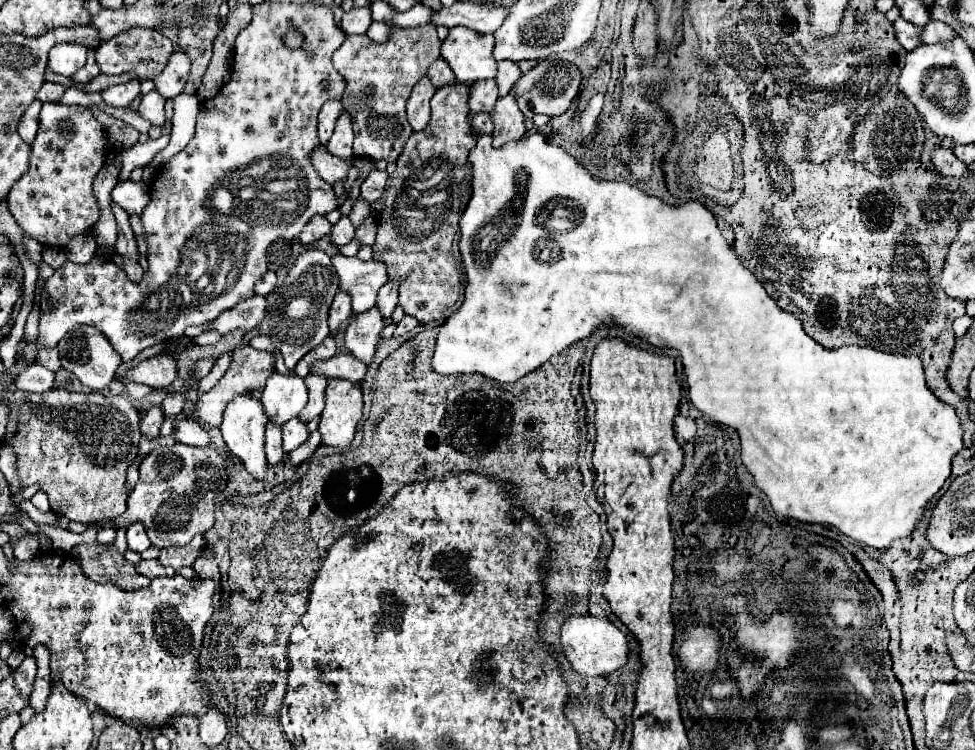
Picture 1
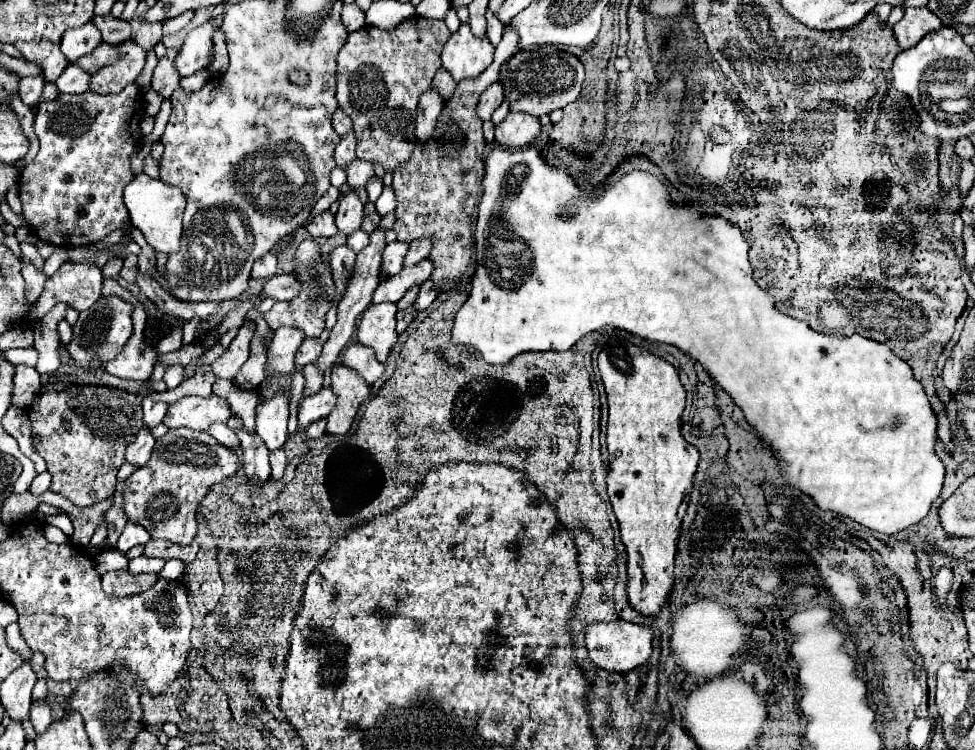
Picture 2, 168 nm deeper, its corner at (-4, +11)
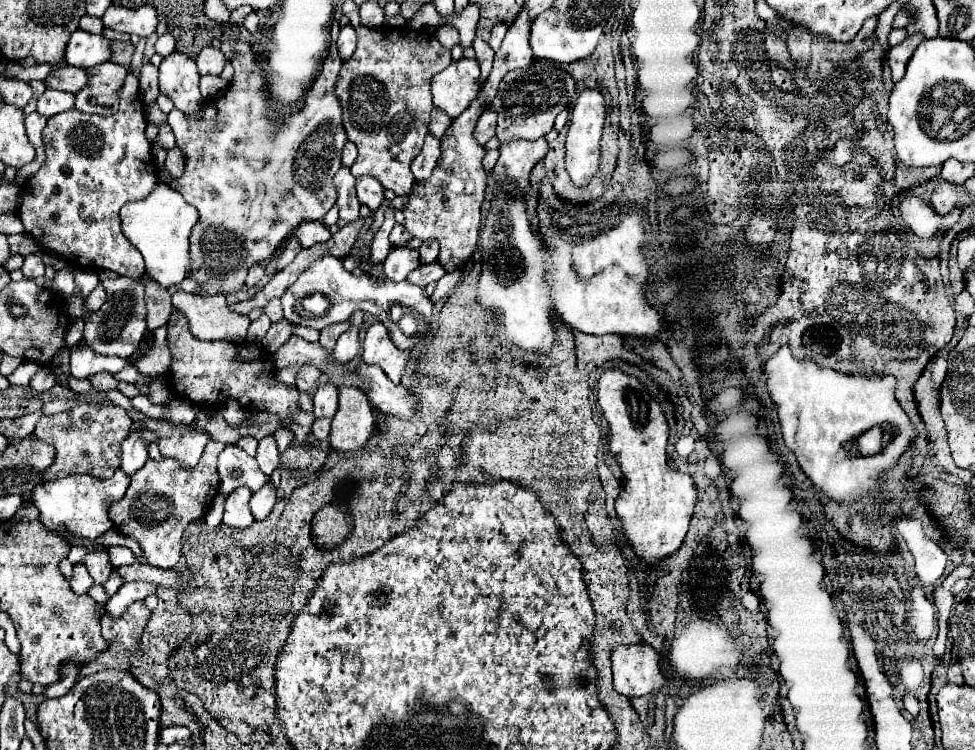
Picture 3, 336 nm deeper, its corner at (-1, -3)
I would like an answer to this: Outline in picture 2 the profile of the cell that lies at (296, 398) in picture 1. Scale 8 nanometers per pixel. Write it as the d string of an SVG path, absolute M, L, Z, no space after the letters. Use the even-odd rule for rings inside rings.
M277 391L267 401L261 401L255 409L255 433L265 441L267 449L279 449L287 441L287 421L289 421L289 395Z

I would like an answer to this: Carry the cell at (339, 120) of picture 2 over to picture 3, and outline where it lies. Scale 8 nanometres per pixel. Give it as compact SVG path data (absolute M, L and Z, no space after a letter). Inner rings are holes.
M348 141L348 143L344 145L344 149L342 149L342 165L350 167L350 165L356 161L356 155L358 155L356 145L354 145L352 141Z

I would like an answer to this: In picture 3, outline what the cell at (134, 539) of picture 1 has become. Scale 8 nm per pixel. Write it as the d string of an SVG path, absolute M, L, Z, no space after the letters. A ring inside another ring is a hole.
M108 547L108 557L110 557L112 567L130 565L136 561L136 555L128 547Z

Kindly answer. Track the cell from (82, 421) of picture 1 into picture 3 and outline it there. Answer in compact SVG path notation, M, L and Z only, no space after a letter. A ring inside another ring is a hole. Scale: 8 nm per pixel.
M80 403L66 413L40 417L34 435L56 447L56 461L44 471L44 481L50 481L54 477L66 477L72 473L88 473L100 479L112 477L120 463L120 443L128 437L130 429L132 419L118 405L98 407L90 403Z

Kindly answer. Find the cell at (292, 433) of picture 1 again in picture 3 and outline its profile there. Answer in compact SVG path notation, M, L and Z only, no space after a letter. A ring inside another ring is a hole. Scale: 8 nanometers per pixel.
M324 383L314 393L314 417L334 417L338 411L338 387Z

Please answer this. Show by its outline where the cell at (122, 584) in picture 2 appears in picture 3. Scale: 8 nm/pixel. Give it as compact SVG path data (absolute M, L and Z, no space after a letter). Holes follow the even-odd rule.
M144 603L130 605L118 621L102 615L102 635L104 639L108 639L108 651L112 653L112 657L128 657L130 661L134 661L148 619L150 611Z

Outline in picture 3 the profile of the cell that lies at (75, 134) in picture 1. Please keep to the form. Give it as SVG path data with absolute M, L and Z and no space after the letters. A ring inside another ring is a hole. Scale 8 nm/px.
M128 73L126 81L124 81L124 87L120 89L120 109L118 113L110 115L110 117L100 117L100 115L90 115L90 113L82 113L78 109L72 109L72 111L64 111L60 115L54 115L48 119L44 131L42 131L42 137L44 137L44 147L46 147L46 163L40 167L40 171L30 177L24 185L22 185L22 197L20 197L20 209L18 209L18 217L22 219L24 223L24 229L26 233L30 233L38 245L44 249L44 251L50 251L50 253L56 253L60 255L66 263L74 265L74 267L90 267L90 269L110 269L118 275L128 275L128 277L142 277L144 275L144 263L140 259L140 253L136 251L136 247L132 247L128 243L128 239L122 235L122 229L120 229L120 215L118 211L122 209L124 203L130 203L130 201L138 201L138 199L144 199L146 195L150 195L150 191L158 185L158 173L154 171L154 163L152 163L152 153L150 153L150 143L144 135L144 129L146 129L146 119L144 119L144 105L142 105L142 99L140 99L140 93L138 93L138 79Z

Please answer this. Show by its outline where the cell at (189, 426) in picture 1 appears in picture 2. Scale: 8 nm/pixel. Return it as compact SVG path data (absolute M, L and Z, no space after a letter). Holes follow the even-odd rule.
M215 423L215 425L211 425L211 429L207 429L207 433L213 435L221 445L225 445L225 447L229 447L229 449L235 449L235 447L239 445L237 435L235 435L225 423Z

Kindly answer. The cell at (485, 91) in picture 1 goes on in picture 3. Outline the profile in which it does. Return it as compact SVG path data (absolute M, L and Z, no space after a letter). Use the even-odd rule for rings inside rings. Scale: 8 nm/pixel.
M486 109L478 123L476 123L476 129L474 129L474 137L480 145L484 145L488 139L492 139L496 135L496 111L492 109Z

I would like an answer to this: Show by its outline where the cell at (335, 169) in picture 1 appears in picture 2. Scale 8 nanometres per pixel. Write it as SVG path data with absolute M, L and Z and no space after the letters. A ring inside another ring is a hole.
M357 159L357 161L351 161L351 165L345 167L345 173L347 173L347 183L357 189L357 187L363 187L375 173L373 173L373 165L369 161L363 161L363 159Z

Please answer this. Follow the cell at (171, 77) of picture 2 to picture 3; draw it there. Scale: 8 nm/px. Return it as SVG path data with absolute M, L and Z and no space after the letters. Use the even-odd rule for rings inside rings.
M172 53L160 63L160 93L170 97L184 115L192 115L202 107L198 79L196 63L184 53Z

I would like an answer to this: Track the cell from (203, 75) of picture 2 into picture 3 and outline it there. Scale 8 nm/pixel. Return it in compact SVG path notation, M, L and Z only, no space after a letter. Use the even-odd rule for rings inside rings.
M206 75L206 77L200 79L200 93L202 93L204 99L212 99L212 97L222 95L226 91L226 87L228 87L228 81L222 79L222 77Z

